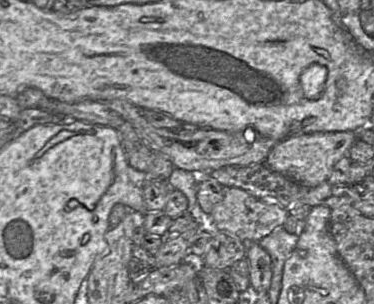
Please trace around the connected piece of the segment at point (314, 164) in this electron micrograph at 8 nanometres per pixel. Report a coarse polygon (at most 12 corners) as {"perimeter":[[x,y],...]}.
{"perimeter":[[357,133],[289,136],[265,165],[305,187],[326,181]]}

